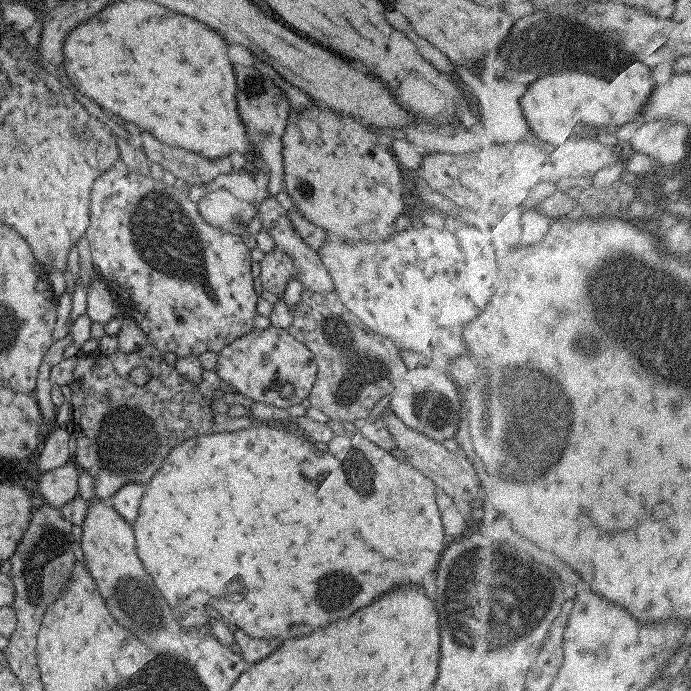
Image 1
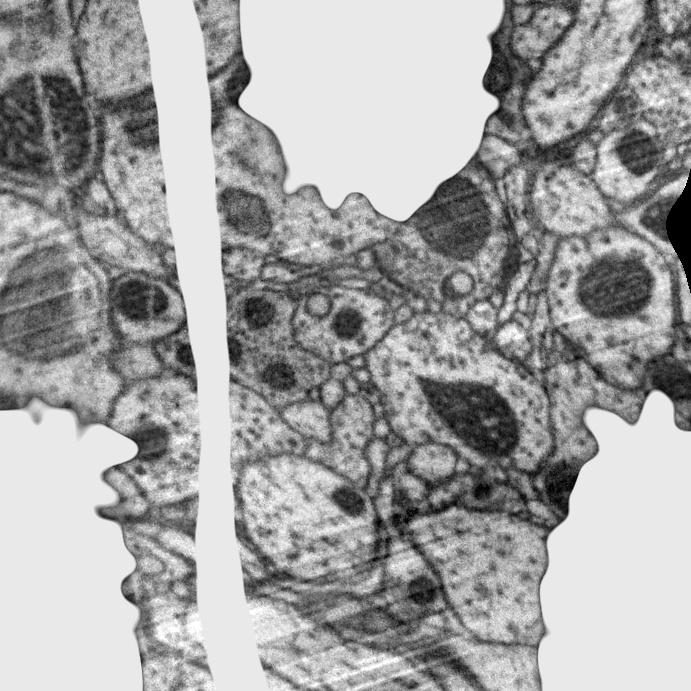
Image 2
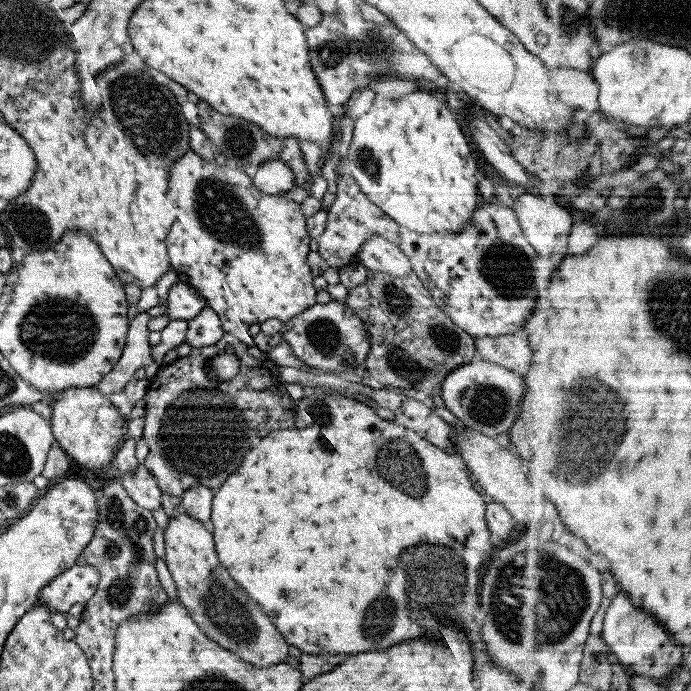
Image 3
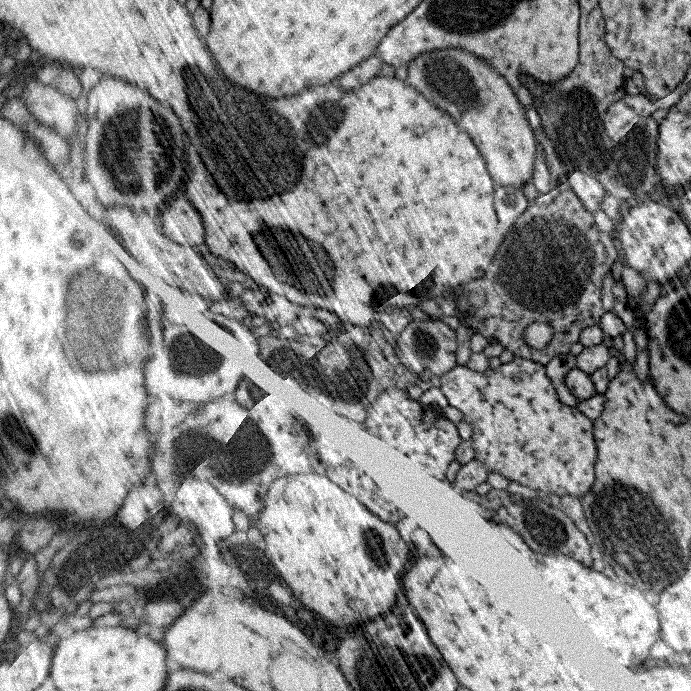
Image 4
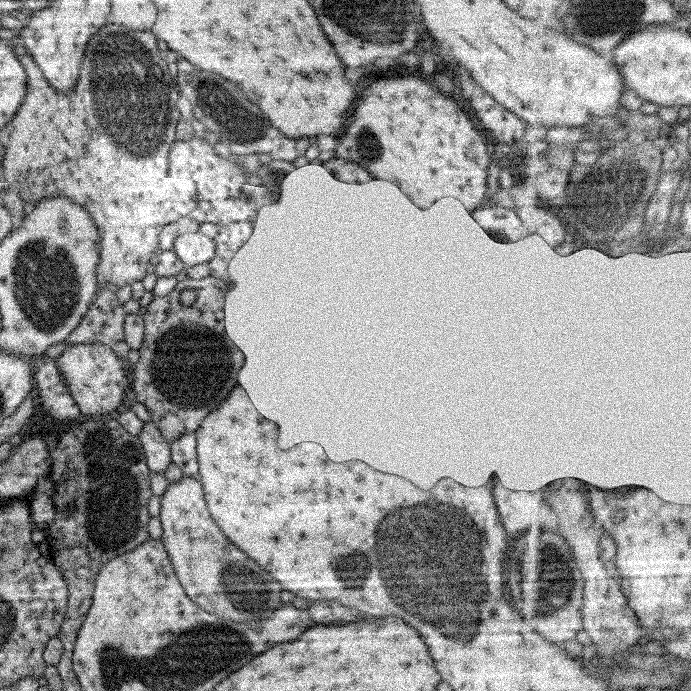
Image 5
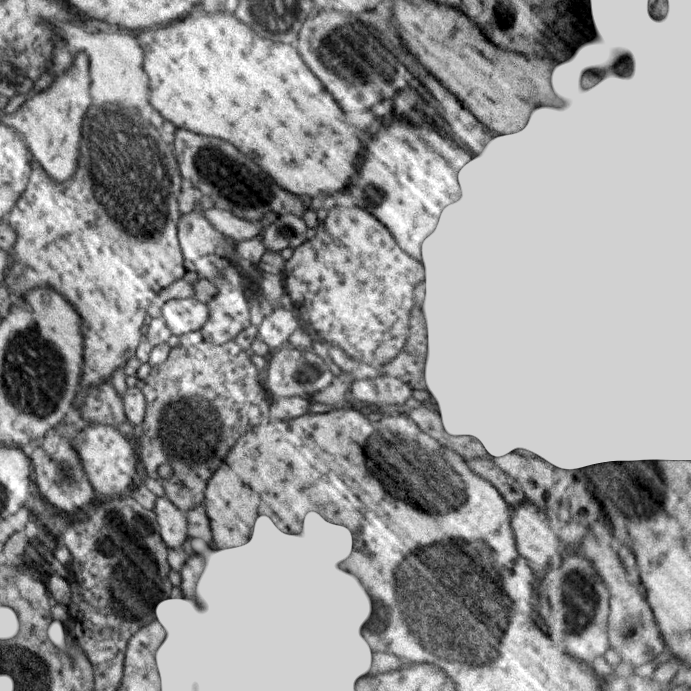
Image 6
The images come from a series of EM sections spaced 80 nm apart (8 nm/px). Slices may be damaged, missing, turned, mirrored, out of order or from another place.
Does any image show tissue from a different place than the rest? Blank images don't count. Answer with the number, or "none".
none

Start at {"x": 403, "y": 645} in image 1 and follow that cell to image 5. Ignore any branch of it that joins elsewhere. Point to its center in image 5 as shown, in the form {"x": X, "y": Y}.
{"x": 369, "y": 683}

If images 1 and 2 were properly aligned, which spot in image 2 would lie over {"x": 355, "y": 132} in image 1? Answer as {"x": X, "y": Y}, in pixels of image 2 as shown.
{"x": 315, "y": 573}

